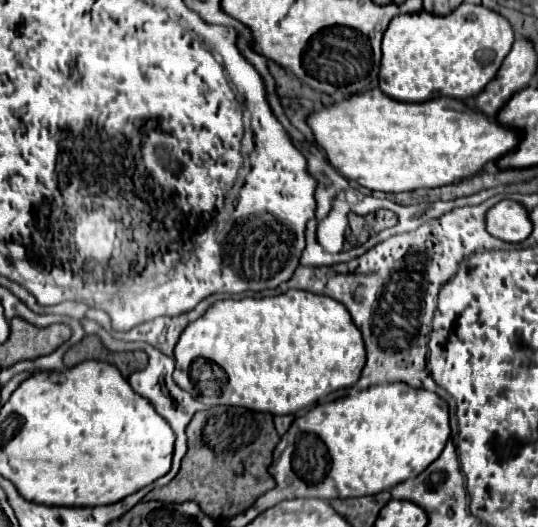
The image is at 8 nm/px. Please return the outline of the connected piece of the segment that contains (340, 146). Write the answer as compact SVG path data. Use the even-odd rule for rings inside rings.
M380 88L312 110L308 126L334 170L368 190L380 192L452 184L478 174L488 162L518 146L516 130L488 120L460 100L442 96L408 104L388 98Z

